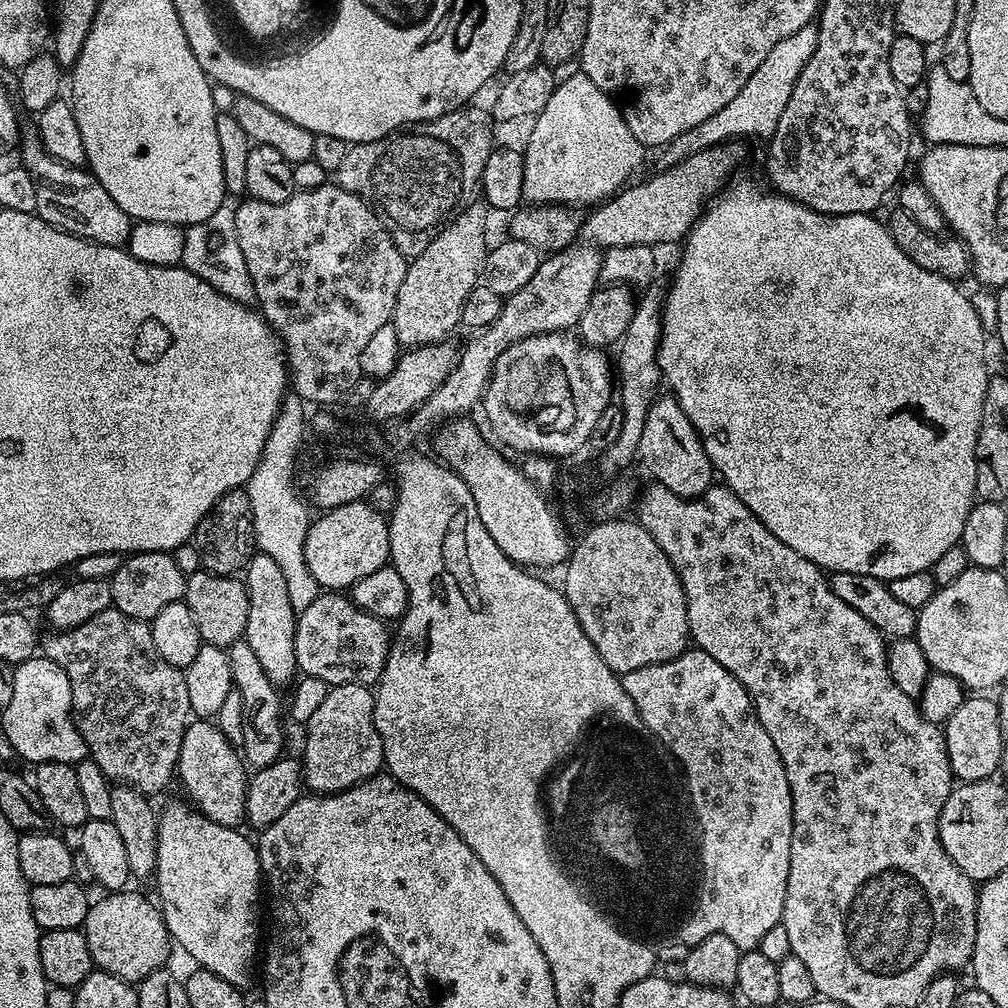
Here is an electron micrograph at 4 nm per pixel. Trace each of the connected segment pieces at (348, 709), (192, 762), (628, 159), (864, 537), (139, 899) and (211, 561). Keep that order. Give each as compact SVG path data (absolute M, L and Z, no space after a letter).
M333 684L322 706L310 714L304 732L302 780L313 793L344 792L385 767L382 738L374 726L373 689L366 684Z
M193 719L185 728L180 760L176 764L176 770L178 780L184 783L184 788L188 791L189 797L187 796L187 799L191 801L197 812L227 828L243 825L245 823L244 811L246 810L249 777L249 773L244 772L244 768L246 769L246 764L237 745L231 744L226 734L211 719Z
M581 74L556 85L545 108L536 115L533 133L523 145L522 153L525 170L523 199L529 205L596 206L611 199L635 177L632 175L639 170L646 149L634 134L630 134L630 126L617 101L603 92L591 78Z
M744 180L741 184L735 184L733 183L715 202L709 203L683 241L684 253L680 256L676 277L670 280L668 297L664 299L664 330L660 339L661 377L666 381L667 387L668 384L672 387L669 388L671 395L675 396L682 410L686 410L690 422L695 426L696 433L704 443L706 454L710 458L713 469L718 473L719 479L721 476L724 479L721 481L731 488L733 494L767 526L770 534L786 542L790 550L798 550L802 558L814 562L819 568L829 573L870 574L870 578L878 578L885 582L894 578L903 578L905 574L918 574L931 570L934 562L938 562L938 557L945 550L950 550L950 546L960 543L960 535L966 526L966 518L976 496L976 443L982 422L982 406L986 398L990 371L988 372L988 364L984 361L984 324L980 321L975 306L968 301L967 294L959 288L961 285L957 281L949 280L947 276L934 274L930 270L922 270L918 262L914 262L909 255L904 254L883 219L875 220L877 218L875 215L866 212L842 214L841 216L822 214L796 200L791 200L788 196L780 195L775 190L763 192L752 180Z
M121 890L108 892L88 909L82 925L86 946L90 946L92 963L101 972L108 972L119 980L139 982L154 970L165 967L174 941L168 935L164 913L140 892Z
M235 488L233 492L222 494L218 502L207 514L200 519L194 533L194 545L196 544L196 556L200 559L199 567L205 572L213 572L219 576L236 576L243 573L248 567L248 561L254 555L254 541L252 538L252 511L250 510L250 498L244 488Z

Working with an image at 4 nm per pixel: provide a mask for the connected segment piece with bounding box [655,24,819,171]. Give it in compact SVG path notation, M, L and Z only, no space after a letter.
M811 24L790 34L778 42L774 49L770 50L766 60L750 76L746 85L722 108L717 114L712 114L706 122L698 123L691 130L686 130L677 138L674 138L659 151L655 169L664 171L678 165L701 153L702 150L710 149L715 145L732 142L744 137L746 134L762 137L762 140L771 139L776 133L778 118L786 108L793 93L793 84L801 76L806 62L810 60L814 50L819 44L819 27Z

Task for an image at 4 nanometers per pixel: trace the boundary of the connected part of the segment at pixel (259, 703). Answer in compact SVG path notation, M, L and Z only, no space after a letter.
M244 639L235 640L226 650L234 686L242 694L242 726L244 742L242 756L253 769L268 768L275 760L281 759L284 748L284 720L280 717L280 696L277 685L266 678L258 657Z

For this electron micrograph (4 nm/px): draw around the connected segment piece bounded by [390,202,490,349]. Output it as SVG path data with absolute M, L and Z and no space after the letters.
M483 203L461 207L441 227L440 231L422 250L422 254L408 260L406 278L398 286L398 298L390 323L398 334L398 342L405 349L436 345L449 339L455 328L461 327L462 306L466 294L481 283L490 247L488 240L489 209Z

